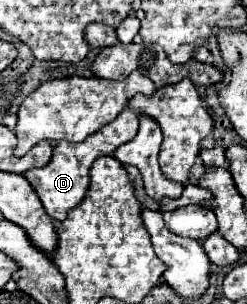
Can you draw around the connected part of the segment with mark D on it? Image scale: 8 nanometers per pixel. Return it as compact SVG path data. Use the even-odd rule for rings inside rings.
M124 109L114 121L110 121L106 127L102 127L102 131L98 131L96 135L90 135L90 139L84 139L82 143L70 143L70 141L58 141L54 151L52 151L52 159L50 165L42 167L42 169L30 169L24 173L24 177L30 181L30 185L34 187L34 191L38 193L46 213L56 219L56 221L64 221L66 213L70 209L74 209L86 195L88 185L90 185L90 167L98 157L104 155L112 155L116 151L116 147L128 143L136 133L138 133L138 125L140 119L132 109Z

